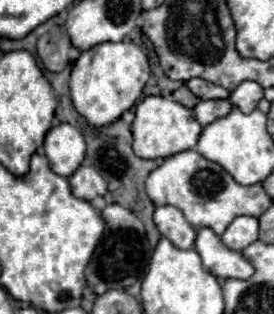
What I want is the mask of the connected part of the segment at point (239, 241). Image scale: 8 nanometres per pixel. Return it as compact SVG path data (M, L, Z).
M236 217L222 235L224 245L232 251L244 251L256 239L258 239L258 219L256 217Z

